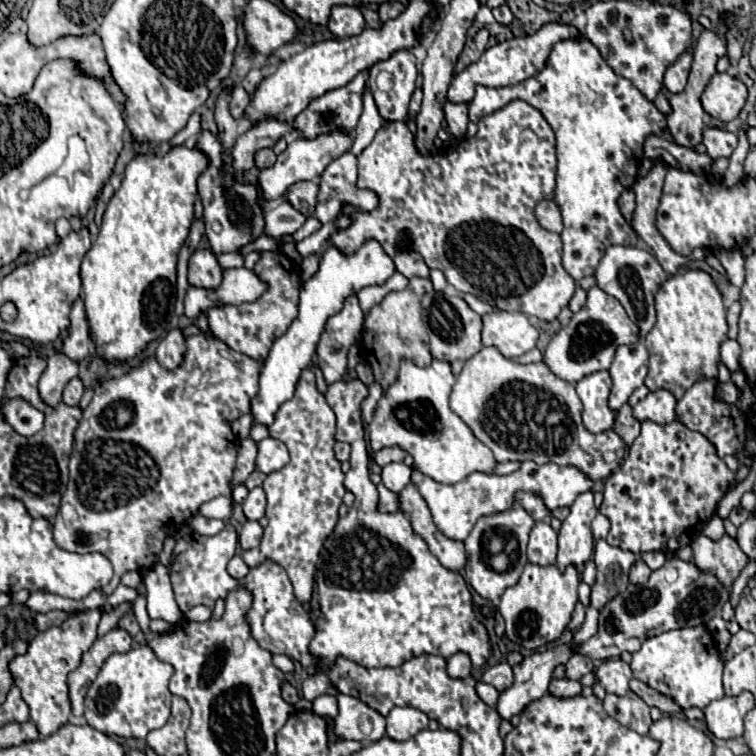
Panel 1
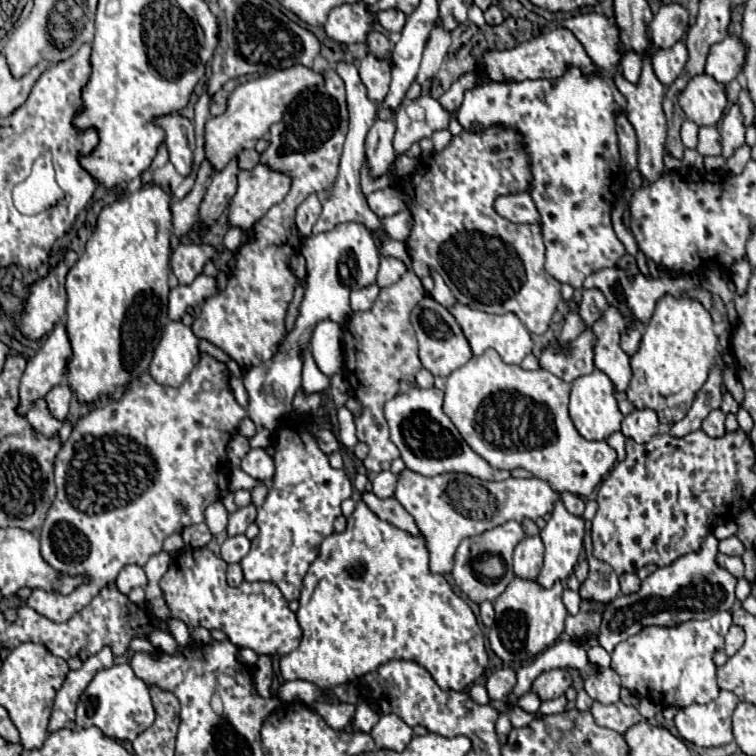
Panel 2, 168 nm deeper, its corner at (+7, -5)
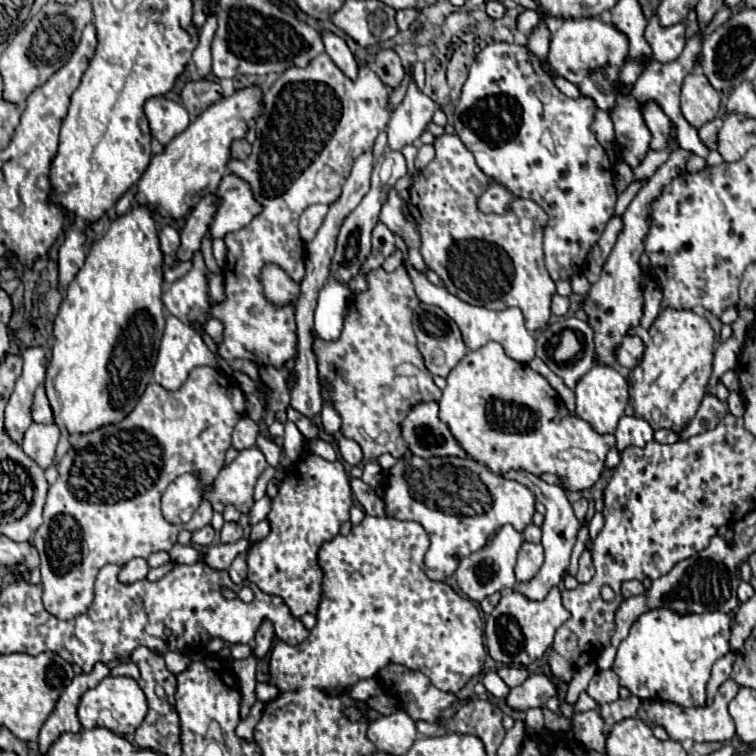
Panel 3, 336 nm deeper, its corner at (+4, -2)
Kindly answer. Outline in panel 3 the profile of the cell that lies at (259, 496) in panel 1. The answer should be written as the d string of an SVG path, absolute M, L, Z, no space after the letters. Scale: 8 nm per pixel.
M226 522L220 532L220 538L222 538L222 542L236 542L242 538L242 534L244 534L244 530L242 530L240 522Z

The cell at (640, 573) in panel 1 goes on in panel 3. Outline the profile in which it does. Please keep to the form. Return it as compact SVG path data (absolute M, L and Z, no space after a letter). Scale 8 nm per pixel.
M628 580L622 584L622 596L630 598L630 596L638 596L644 592L644 586L640 580Z

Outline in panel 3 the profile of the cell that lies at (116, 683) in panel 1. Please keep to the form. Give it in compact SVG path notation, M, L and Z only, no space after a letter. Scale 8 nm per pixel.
M106 676L98 686L90 688L78 706L78 718L84 728L105 727L114 734L134 734L148 714L148 702L134 678L128 676Z

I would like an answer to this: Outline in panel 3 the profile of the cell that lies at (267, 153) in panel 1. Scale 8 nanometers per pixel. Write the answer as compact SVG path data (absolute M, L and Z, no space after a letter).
M234 140L234 146L232 146L232 158L236 160L246 160L252 152L252 146L246 142L246 140Z

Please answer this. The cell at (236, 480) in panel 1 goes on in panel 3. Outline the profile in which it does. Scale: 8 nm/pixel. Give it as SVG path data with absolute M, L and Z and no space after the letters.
M244 416L238 426L234 428L232 434L232 446L240 452L246 448L252 448L256 444L256 436L258 436L258 424L254 420L250 420L248 416Z

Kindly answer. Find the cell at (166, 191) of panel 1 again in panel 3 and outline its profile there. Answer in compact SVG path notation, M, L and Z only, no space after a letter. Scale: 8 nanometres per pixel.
M142 204L132 208L130 212L118 216L110 228L106 230L106 234L96 240L86 256L84 266L78 270L76 278L70 282L68 290L66 290L66 302L64 306L60 306L58 316L54 320L54 346L52 346L52 358L48 364L48 372L46 372L46 394L56 418L58 426L64 426L70 434L76 432L86 432L86 430L96 430L98 426L110 424L110 422L120 422L138 402L138 398L144 394L146 384L152 380L152 368L156 362L156 354L158 354L158 346L162 340L162 332L164 332L164 304L162 304L162 282L164 282L164 274L162 274L162 264L164 264L164 254L160 250L160 240L158 240L158 228L156 228L156 220L152 214L152 208Z

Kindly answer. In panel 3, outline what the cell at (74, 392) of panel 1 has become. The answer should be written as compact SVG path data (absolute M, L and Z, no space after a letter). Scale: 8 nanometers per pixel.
M38 386L36 394L34 394L34 404L32 404L32 420L34 420L34 422L42 422L42 424L52 424L52 422L54 422L52 406L50 406L50 402L48 402L46 388L44 388L44 386Z

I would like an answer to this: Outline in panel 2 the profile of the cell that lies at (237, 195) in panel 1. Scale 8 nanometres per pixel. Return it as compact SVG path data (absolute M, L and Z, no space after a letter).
M169 113L163 117L155 117L155 125L159 125L165 131L169 161L175 165L177 173L181 173L183 177L189 175L195 149L193 123L179 113Z

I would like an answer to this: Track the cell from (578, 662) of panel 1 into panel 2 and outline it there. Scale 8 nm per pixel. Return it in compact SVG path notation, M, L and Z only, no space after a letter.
M551 669L541 673L533 685L531 685L531 693L535 693L541 701L549 701L549 699L557 699L561 697L571 685L571 675L563 669Z

